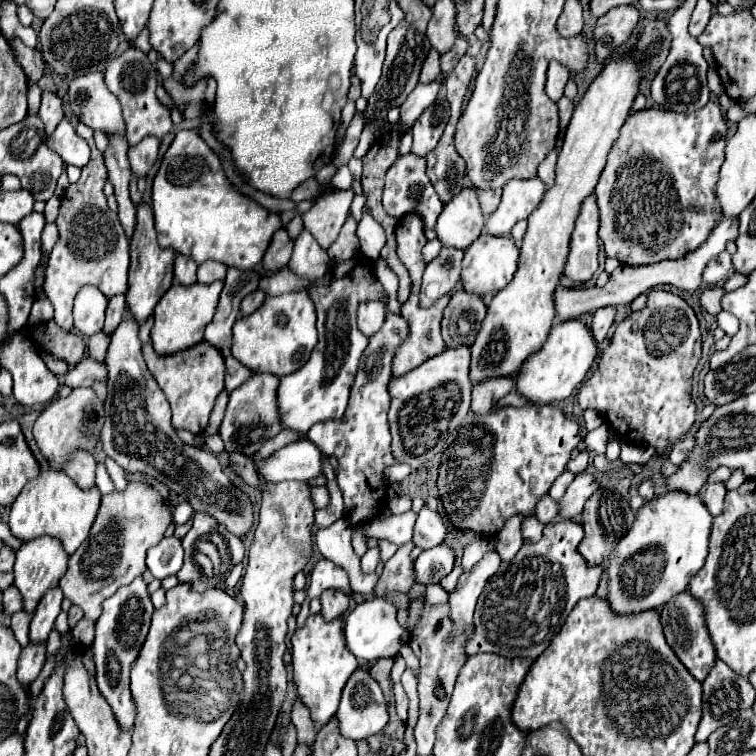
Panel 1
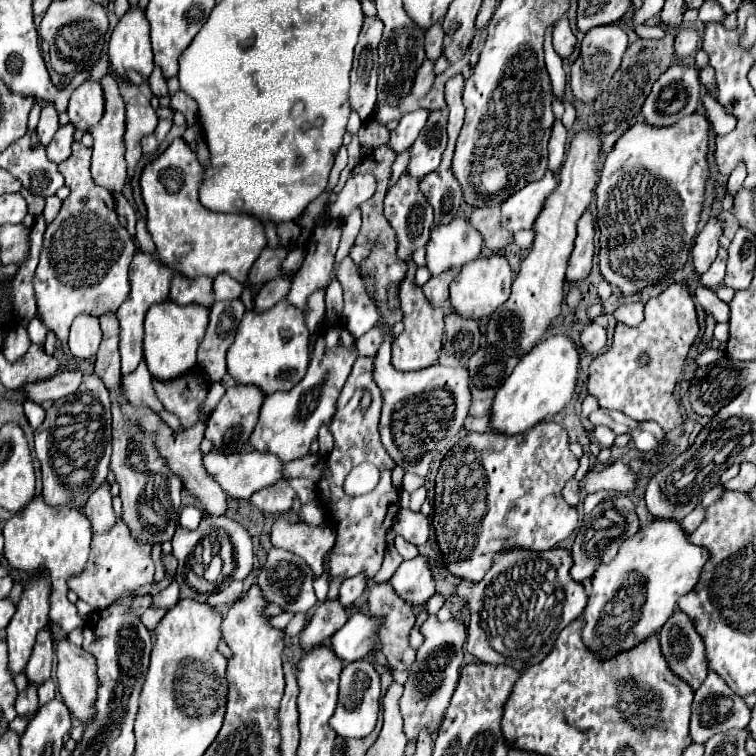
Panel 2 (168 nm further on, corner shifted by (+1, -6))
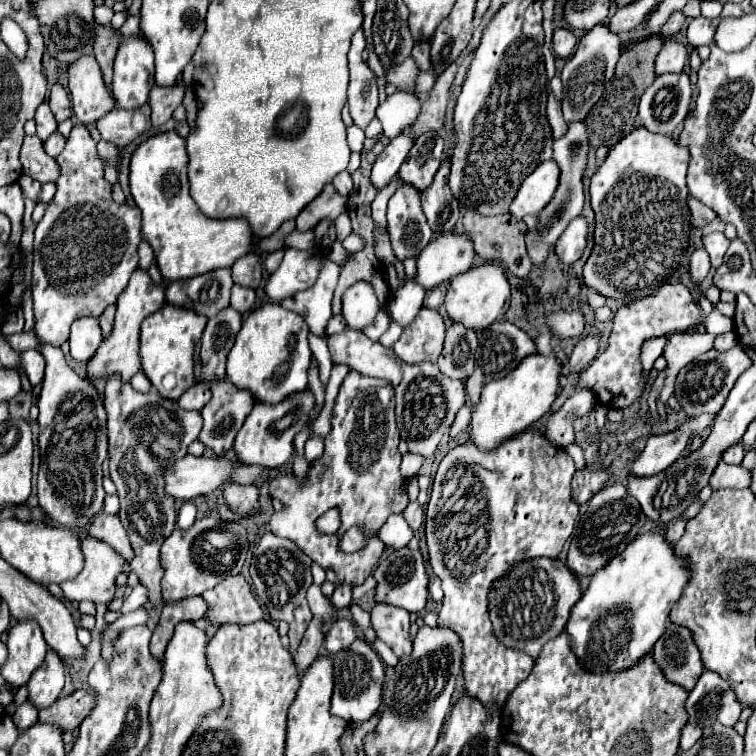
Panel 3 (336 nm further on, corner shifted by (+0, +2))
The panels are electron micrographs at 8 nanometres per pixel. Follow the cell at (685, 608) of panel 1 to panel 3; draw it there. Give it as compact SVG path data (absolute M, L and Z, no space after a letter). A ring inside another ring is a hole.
M671 621L667 623L663 637L653 647L653 659L667 681L685 687L687 691L693 689L697 677L703 673L703 663L691 631Z

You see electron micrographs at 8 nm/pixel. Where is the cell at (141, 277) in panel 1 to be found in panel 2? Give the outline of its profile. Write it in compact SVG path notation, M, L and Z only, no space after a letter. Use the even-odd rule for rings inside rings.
M136 251L132 263L130 263L130 295L128 301L124 301L120 305L120 309L116 311L116 317L120 321L120 357L122 357L122 375L132 373L138 363L142 361L142 335L144 335L144 317L146 311L156 305L156 303L164 303L168 299L170 293L170 281L172 281L174 273L166 267L160 265L158 261L154 261L150 255Z

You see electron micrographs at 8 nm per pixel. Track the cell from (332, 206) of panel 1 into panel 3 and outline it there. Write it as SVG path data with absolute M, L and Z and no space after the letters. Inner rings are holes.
M321 253L321 275L317 281L309 289L303 289L301 293L295 293L293 297L281 301L285 309L299 313L307 321L311 333L321 337L325 335L325 325L331 317L331 299L337 287L339 269L341 267L333 263L327 253Z

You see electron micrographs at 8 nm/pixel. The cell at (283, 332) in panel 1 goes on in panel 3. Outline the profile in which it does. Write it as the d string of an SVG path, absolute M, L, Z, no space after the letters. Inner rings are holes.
M265 303L253 309L227 355L227 379L241 389L249 389L255 399L267 403L279 403L287 395L303 391L307 387L307 367L311 361L307 335L309 329L303 317L297 317L297 313L281 305Z

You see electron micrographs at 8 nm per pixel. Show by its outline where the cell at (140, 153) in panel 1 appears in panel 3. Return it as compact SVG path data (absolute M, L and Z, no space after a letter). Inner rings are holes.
M153 85L149 93L151 125L159 127L173 117L173 111L183 103L183 87L159 87Z

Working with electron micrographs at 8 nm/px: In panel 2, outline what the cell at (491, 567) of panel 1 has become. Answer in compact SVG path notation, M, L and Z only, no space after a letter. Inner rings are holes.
M430 615L426 623L420 627L420 631L424 635L424 643L416 649L416 659L410 667L408 681L404 683L404 695L400 699L404 733L408 741L416 741L422 729L426 729L432 737L438 735L444 711L448 709L450 697L460 679L460 663L464 657L462 645L466 641L466 629L462 619L450 619L446 623L438 623L436 615Z

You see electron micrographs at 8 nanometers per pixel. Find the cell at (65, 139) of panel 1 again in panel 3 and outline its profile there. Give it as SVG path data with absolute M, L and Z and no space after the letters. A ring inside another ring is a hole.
M55 131L55 133L43 143L45 153L51 155L51 157L57 157L57 155L63 151L63 147L65 147L65 137L63 137L59 131Z

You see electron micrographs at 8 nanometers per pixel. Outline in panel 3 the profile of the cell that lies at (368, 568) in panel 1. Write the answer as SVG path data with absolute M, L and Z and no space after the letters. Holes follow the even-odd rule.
M347 583L339 585L339 587L335 589L335 593L331 595L333 605L335 605L337 609L339 609L339 607L347 607L347 605L351 603L351 591L353 591L353 587L351 587L351 585L347 585Z

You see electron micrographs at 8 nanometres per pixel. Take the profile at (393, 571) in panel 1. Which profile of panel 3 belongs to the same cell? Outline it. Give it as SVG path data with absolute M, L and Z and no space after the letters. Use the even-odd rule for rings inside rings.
M375 603L371 609L371 627L377 637L387 643L393 653L403 659L411 653L411 635L409 635L409 613L405 609Z

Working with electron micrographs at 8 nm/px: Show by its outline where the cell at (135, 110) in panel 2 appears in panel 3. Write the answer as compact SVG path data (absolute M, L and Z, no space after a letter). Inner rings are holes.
M113 109L101 117L97 121L97 129L103 141L111 141L119 147L127 147L131 141L135 141L141 133L133 127L133 115L135 109Z

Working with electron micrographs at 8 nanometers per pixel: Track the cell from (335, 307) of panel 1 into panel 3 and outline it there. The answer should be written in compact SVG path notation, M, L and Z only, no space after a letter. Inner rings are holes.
M303 389L301 393L297 393L297 397L289 397L289 401L281 401L277 405L257 401L235 437L233 447L237 451L237 459L245 465L261 465L269 469L275 469L287 463L295 451L293 449L295 435L307 429L309 413L313 407L315 407L315 395L311 389Z

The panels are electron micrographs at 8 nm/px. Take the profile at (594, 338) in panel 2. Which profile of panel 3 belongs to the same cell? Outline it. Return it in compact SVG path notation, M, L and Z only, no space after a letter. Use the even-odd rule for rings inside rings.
M601 333L597 335L587 335L583 339L579 339L579 343L575 345L571 357L569 357L569 365L573 371L581 371L585 369L597 355L599 351L599 343L601 343Z

